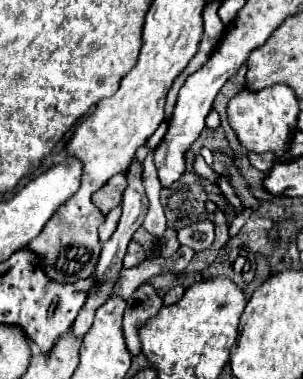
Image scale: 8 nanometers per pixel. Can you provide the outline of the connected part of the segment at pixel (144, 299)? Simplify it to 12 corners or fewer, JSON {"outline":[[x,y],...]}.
{"outline":[[142,284],[128,300],[122,330],[132,356],[140,354],[140,326],[162,308]]}

